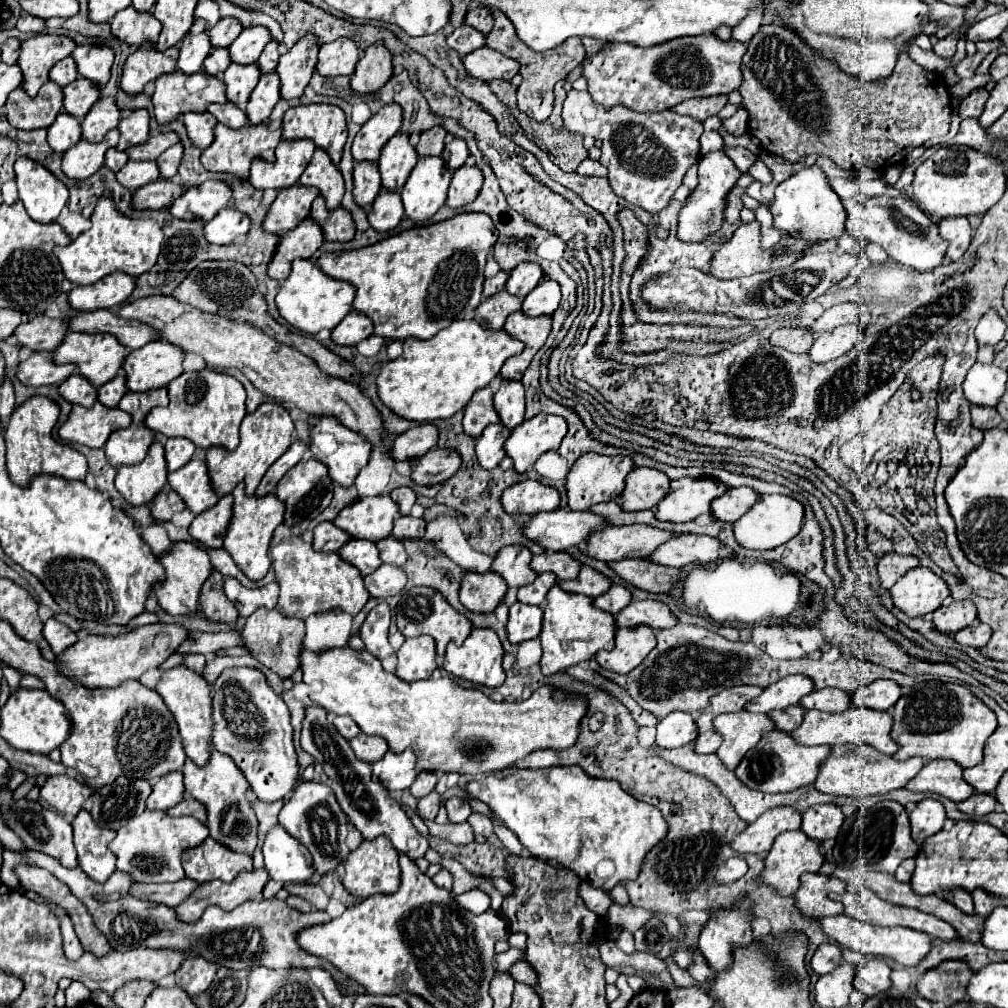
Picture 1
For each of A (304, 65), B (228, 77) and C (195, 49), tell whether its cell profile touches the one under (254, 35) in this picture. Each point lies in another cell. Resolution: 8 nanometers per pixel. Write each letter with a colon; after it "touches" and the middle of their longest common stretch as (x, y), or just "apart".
A: apart
B: touches (243, 65)
C: apart

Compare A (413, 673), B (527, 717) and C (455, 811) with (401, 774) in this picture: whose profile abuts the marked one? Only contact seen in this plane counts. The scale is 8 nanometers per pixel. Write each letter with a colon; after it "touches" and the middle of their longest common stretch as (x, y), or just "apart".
A: apart
B: touches (412, 752)
C: apart

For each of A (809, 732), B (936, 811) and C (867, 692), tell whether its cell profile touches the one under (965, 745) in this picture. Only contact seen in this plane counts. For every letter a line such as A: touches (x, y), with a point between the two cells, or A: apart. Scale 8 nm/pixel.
A: touches (890, 733)
B: apart
C: touches (897, 700)

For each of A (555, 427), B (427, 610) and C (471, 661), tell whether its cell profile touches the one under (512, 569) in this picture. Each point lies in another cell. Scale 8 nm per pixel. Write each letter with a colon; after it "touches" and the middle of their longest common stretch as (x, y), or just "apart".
A: apart
B: apart
C: apart

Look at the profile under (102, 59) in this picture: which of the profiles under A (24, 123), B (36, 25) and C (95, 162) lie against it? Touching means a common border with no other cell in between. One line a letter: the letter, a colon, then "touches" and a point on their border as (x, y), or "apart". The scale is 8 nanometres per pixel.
A: apart
B: apart
C: apart

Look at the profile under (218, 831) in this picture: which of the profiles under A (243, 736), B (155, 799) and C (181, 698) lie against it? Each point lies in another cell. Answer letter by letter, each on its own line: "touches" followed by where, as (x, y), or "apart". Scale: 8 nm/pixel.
A: touches (234, 764)
B: touches (183, 781)
C: touches (198, 765)

